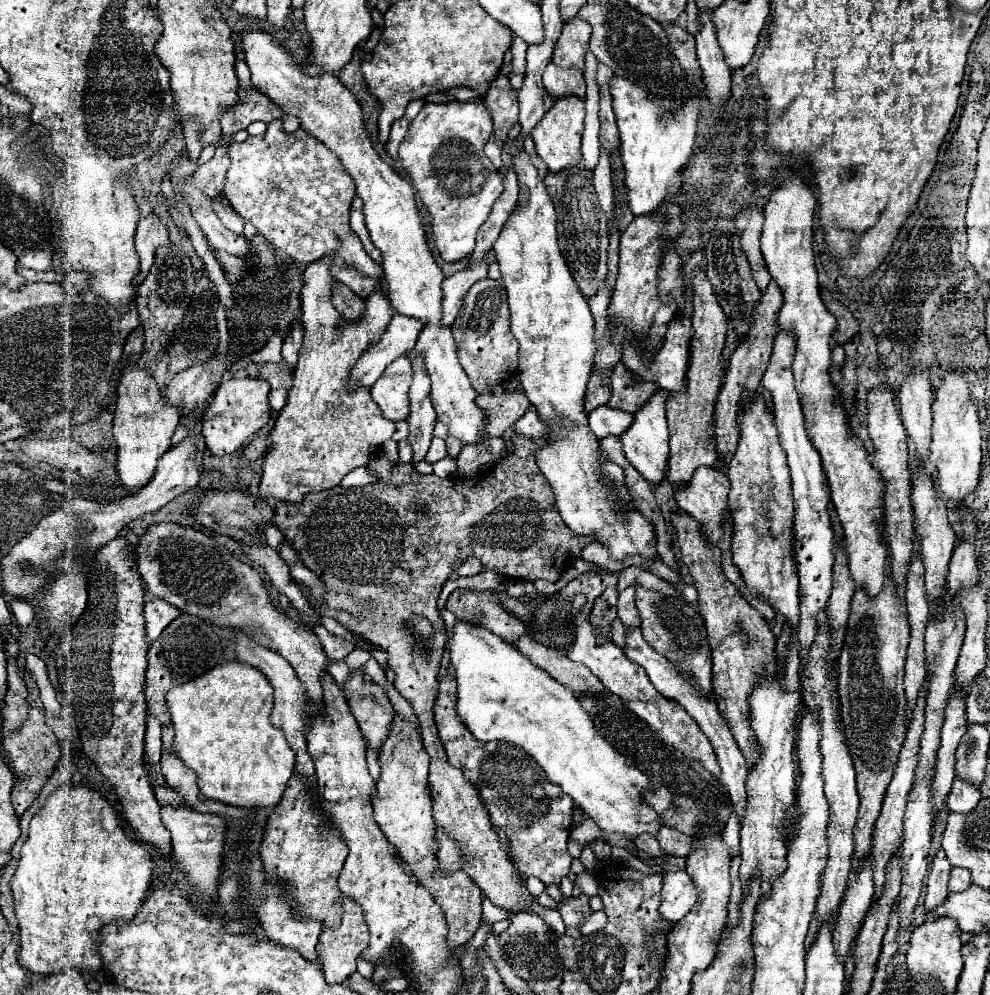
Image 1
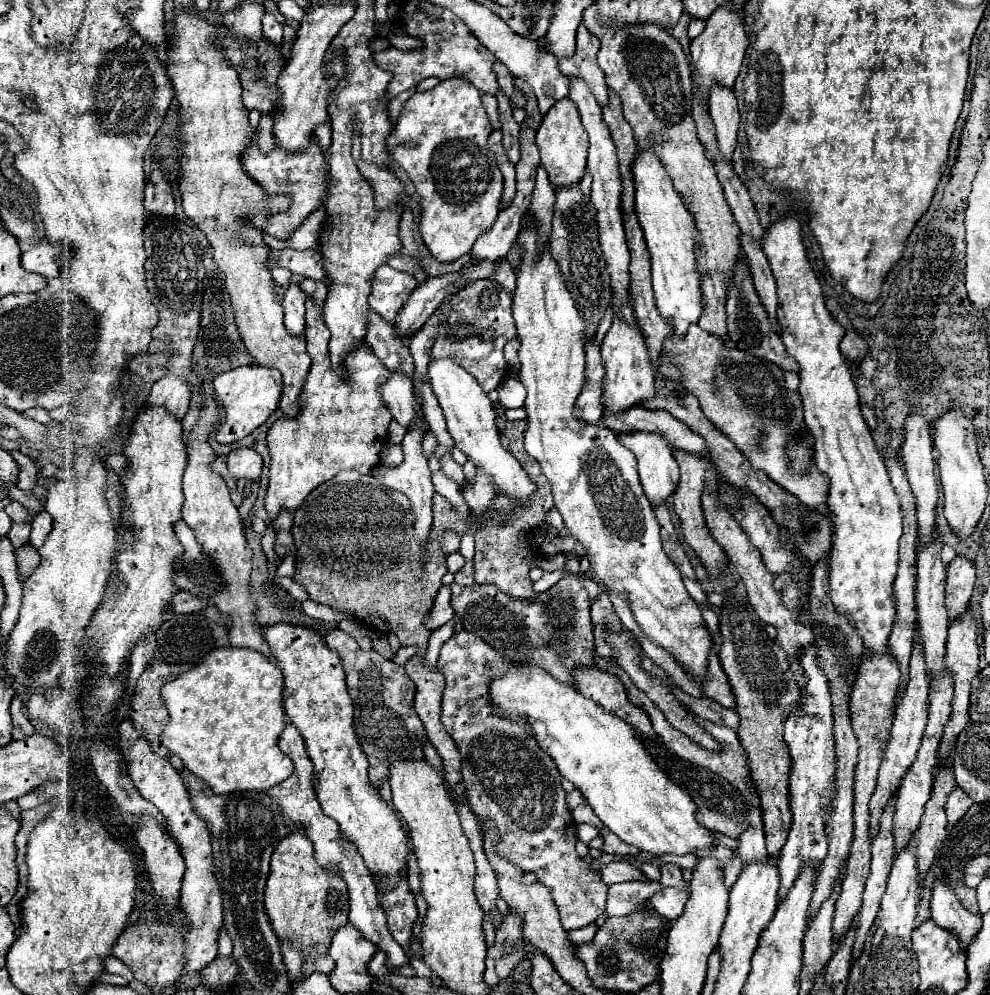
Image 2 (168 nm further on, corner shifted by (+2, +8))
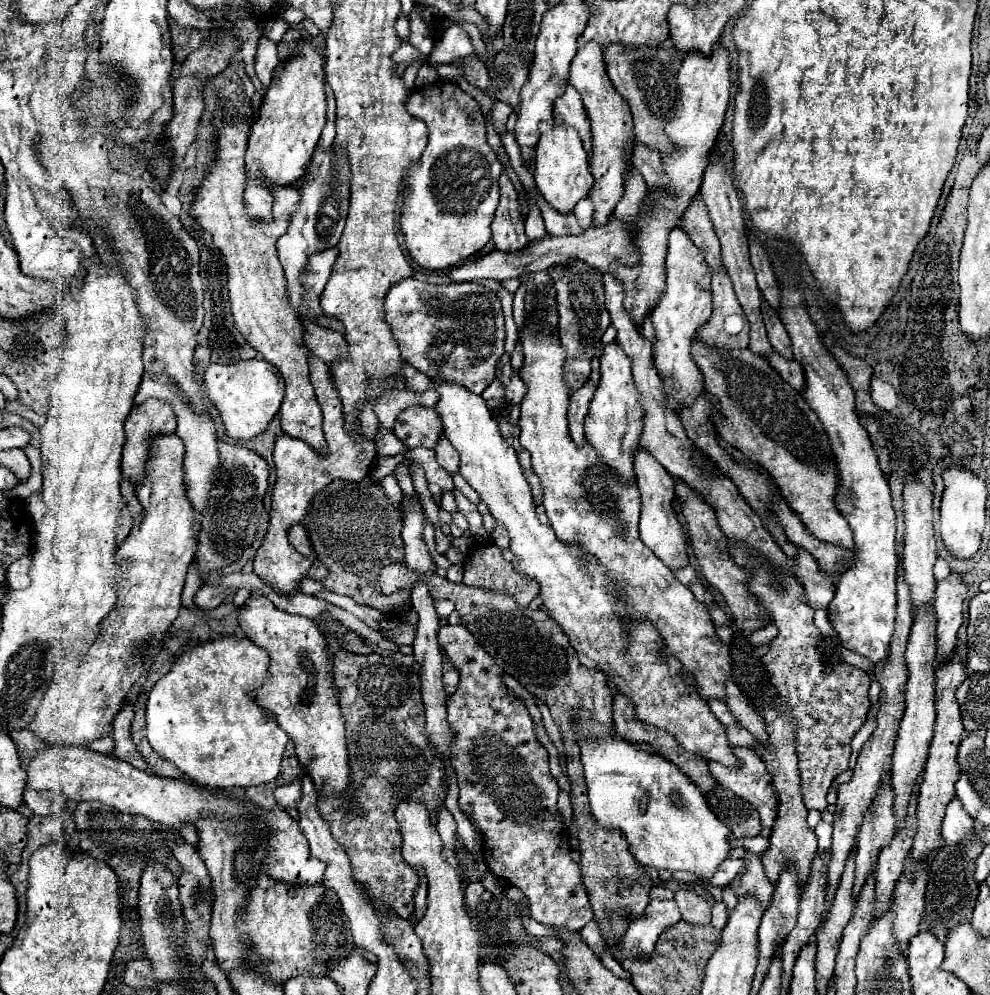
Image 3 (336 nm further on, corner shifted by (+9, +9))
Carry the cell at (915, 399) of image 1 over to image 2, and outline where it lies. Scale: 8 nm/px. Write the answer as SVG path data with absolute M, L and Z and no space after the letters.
M911 412L905 418L905 442L901 446L903 450L903 466L917 502L917 524L919 524L919 544L929 542L931 534L935 534L935 504L939 498L937 492L937 480L935 480L935 460L933 460L933 438L931 438L931 428L929 422L919 414Z

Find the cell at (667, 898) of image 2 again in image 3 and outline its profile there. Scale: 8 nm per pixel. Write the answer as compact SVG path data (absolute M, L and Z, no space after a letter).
M652 899L642 917L636 917L622 937L622 947L632 957L650 957L664 929L680 921L676 901Z

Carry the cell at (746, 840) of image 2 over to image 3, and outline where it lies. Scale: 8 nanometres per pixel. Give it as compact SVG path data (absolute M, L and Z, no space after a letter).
M750 851L744 855L744 861L746 861L746 867L732 881L732 891L736 893L736 897L752 895L752 897L760 899L764 909L768 909L768 897L772 897L772 883L764 875L762 861L758 855L754 855Z

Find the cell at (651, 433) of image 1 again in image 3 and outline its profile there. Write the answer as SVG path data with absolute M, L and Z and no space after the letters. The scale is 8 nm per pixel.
M640 449L636 453L634 471L636 471L636 485L640 491L640 501L642 501L642 515L640 515L640 539L642 539L642 543L648 549L652 549L656 553L656 557L662 559L672 571L686 567L688 565L686 535L684 535L684 529L676 517L676 511L672 511L674 477L644 449Z

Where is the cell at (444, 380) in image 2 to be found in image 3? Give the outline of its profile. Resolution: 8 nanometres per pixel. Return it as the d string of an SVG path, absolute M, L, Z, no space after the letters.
M432 381L432 389L440 393L436 411L444 423L444 435L460 453L460 473L468 485L488 505L494 519L508 531L510 551L514 553L514 569L524 577L536 579L540 585L542 607L560 629L568 635L570 645L576 649L578 659L588 669L604 671L610 681L628 697L636 707L636 717L658 729L666 729L690 753L716 761L726 767L740 767L732 753L724 725L710 711L708 703L696 693L690 683L684 685L682 677L670 677L668 663L658 655L662 641L648 621L628 620L623 623L614 615L616 597L608 593L592 557L584 557L580 545L564 545L552 533L550 525L542 525L536 517L530 485L522 473L516 451L504 441L498 421L486 407L480 395L462 389L458 383Z

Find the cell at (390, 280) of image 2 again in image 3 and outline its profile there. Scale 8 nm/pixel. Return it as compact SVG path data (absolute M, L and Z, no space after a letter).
M404 279L386 295L386 321L406 363L430 379L460 383L476 395L482 395L494 381L496 363L504 355L504 315L500 299L484 285L432 285Z

